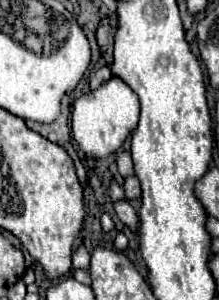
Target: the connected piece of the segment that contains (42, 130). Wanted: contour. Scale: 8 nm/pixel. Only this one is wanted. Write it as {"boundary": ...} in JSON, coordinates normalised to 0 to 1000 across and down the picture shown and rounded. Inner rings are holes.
{"boundary":[[[283,327],[283,373],[237,413],[183,413],[183,407],[119,407],[137,433],[192,447],[228,473],[283,487],[320,520],[338,520],[338,493],[320,480],[320,420],[311,420],[311,387],[320,387],[320,327]]]}

